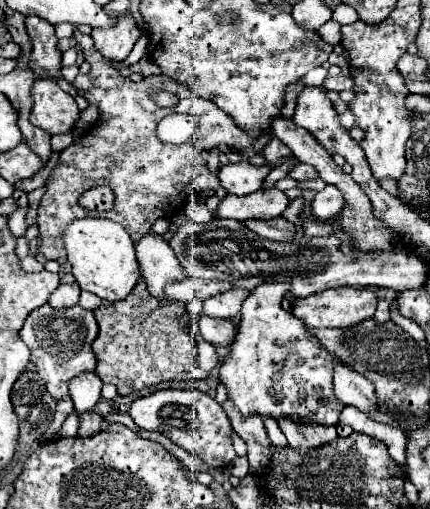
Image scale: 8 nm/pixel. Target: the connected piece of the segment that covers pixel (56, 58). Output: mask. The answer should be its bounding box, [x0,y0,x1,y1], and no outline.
[26,16,62,78]

